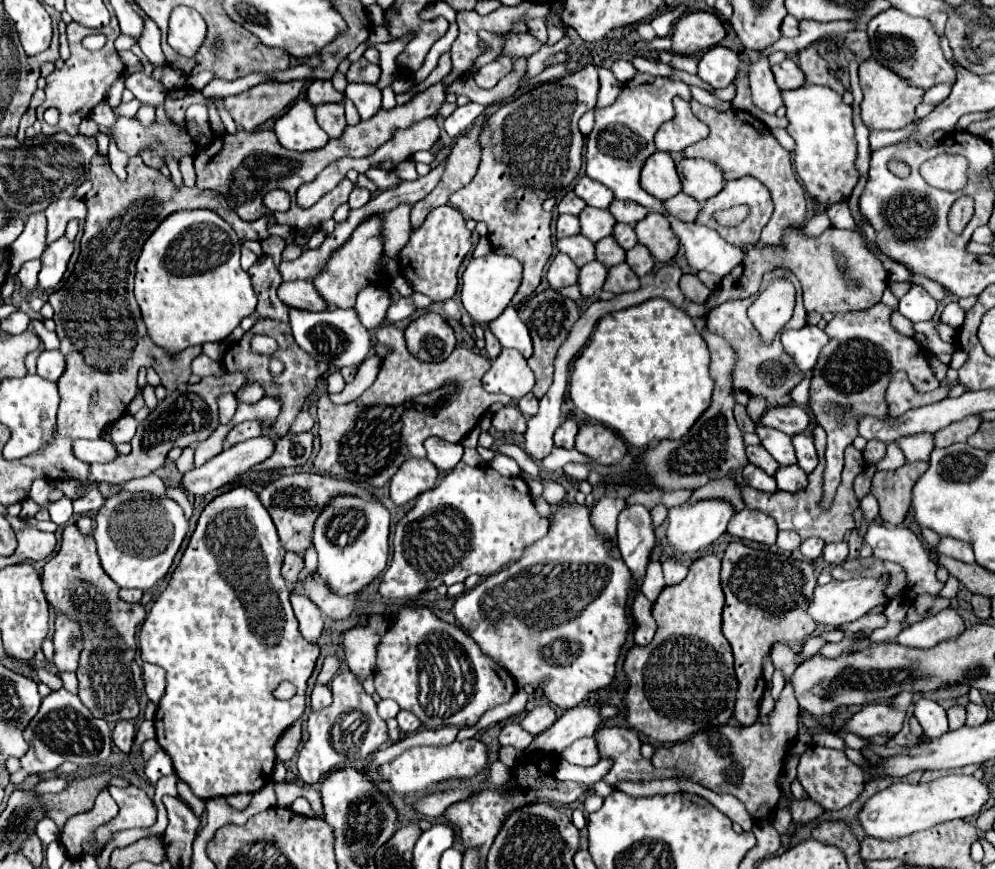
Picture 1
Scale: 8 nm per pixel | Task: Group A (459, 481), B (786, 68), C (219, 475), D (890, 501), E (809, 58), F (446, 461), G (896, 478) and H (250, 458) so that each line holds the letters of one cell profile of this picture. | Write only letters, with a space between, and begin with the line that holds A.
A
B
C H
D G
E
F

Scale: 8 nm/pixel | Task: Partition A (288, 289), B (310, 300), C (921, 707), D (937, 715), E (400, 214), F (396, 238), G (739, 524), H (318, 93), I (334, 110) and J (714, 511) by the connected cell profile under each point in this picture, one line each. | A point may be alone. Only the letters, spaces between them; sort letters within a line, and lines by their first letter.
A B
C D
E F
G
H
I
J

